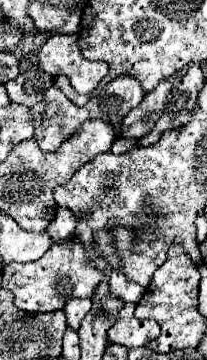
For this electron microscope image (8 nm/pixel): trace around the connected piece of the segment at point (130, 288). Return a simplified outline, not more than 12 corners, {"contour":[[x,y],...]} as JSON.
{"contour":[[113,269],[111,293],[123,301],[139,303],[145,287],[127,281],[121,269]]}

